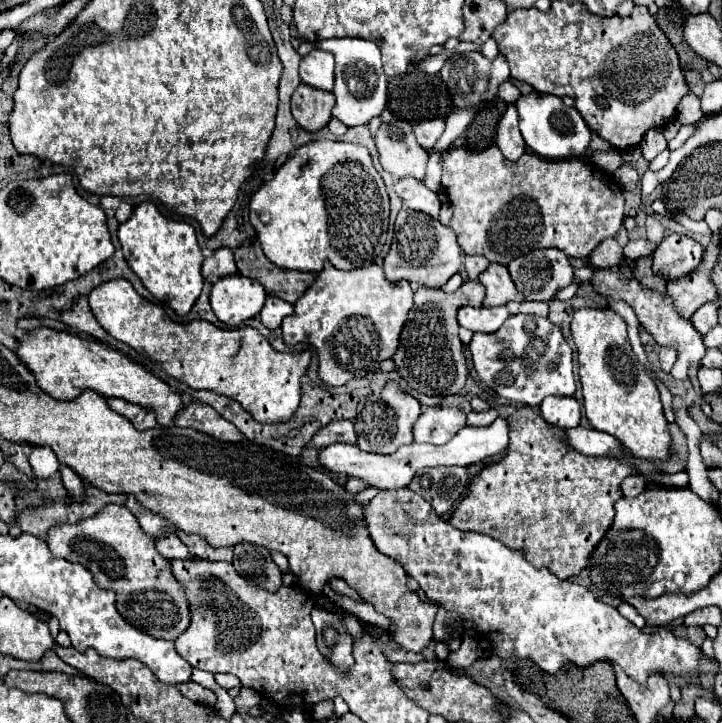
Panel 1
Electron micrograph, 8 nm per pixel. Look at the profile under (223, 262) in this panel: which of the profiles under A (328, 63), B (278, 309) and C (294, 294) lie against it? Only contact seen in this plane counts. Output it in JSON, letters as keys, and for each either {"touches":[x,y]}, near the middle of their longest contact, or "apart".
{"A":"apart","B":"apart","C":{"touches":[234,262]}}

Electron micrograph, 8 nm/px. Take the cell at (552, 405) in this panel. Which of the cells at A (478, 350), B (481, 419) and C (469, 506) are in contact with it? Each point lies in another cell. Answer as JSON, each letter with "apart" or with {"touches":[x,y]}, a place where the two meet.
{"A":{"touches":[553,395]},"B":"apart","C":{"touches":[553,425]}}

